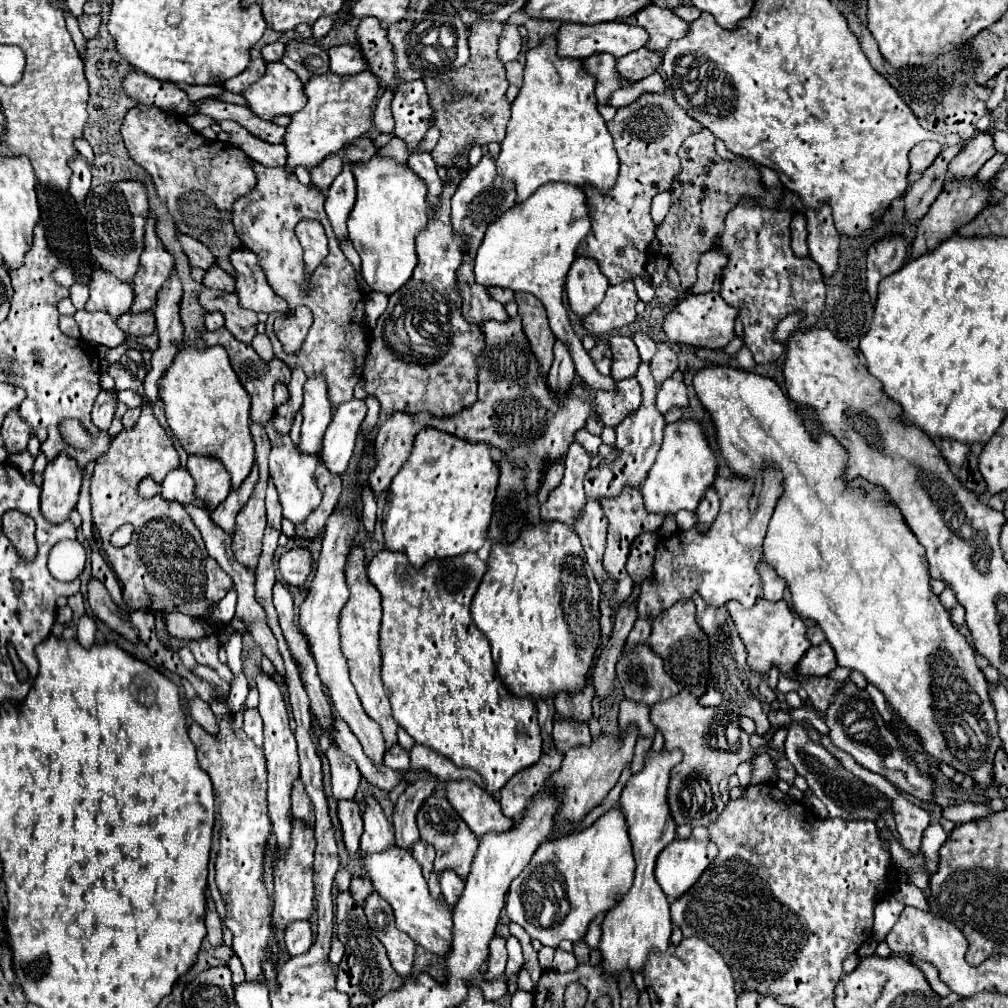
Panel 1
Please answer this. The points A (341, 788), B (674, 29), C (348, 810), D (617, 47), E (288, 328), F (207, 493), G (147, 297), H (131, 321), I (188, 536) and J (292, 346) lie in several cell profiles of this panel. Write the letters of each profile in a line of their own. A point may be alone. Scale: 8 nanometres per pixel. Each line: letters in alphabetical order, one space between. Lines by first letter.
A
B
C
D
E J
F
G
H
I

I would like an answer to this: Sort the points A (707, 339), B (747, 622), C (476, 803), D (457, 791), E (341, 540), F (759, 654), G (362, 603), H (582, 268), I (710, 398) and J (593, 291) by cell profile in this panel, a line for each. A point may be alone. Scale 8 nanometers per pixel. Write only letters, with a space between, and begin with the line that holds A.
A
B F
C D
E
G
H J
I

